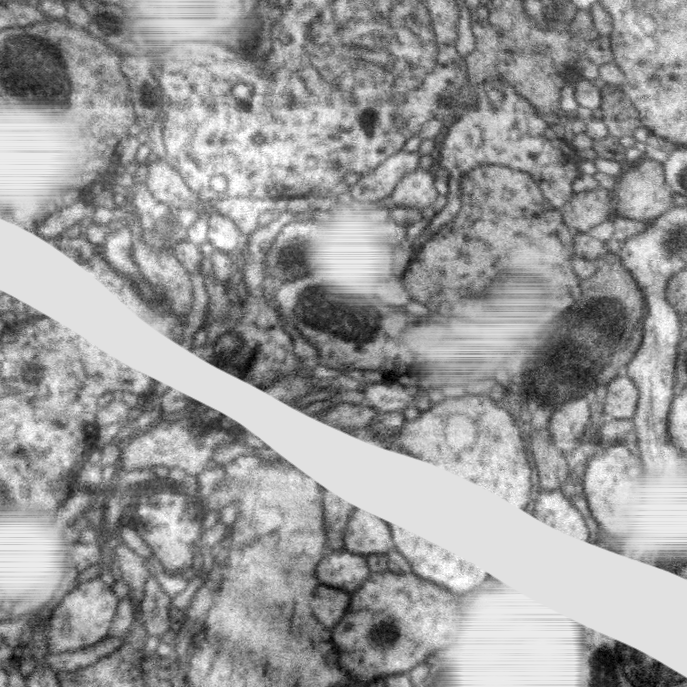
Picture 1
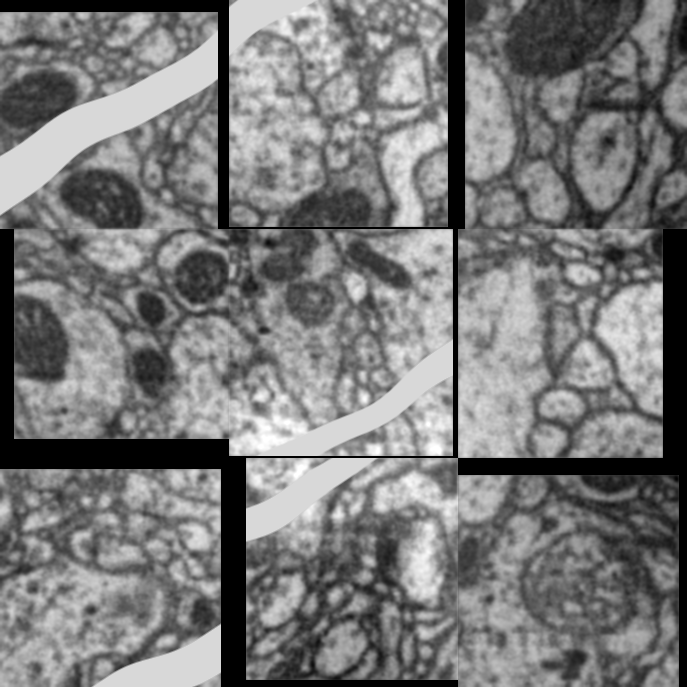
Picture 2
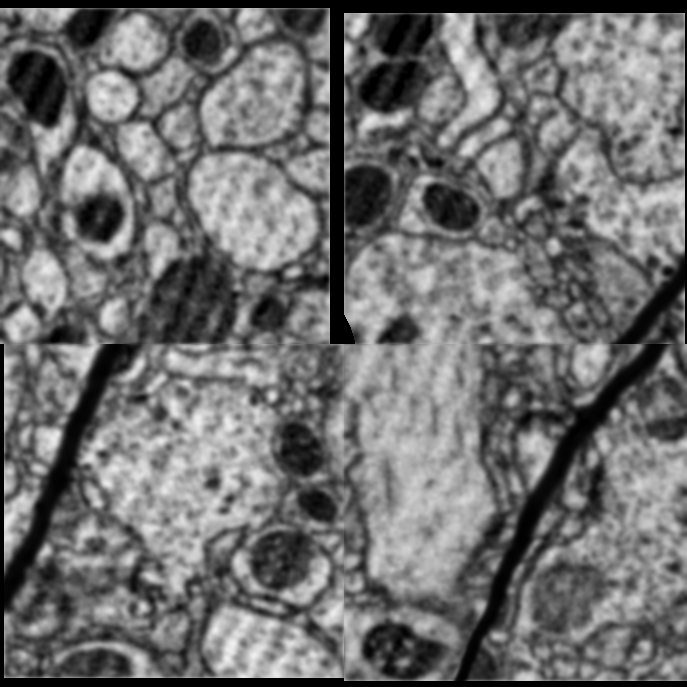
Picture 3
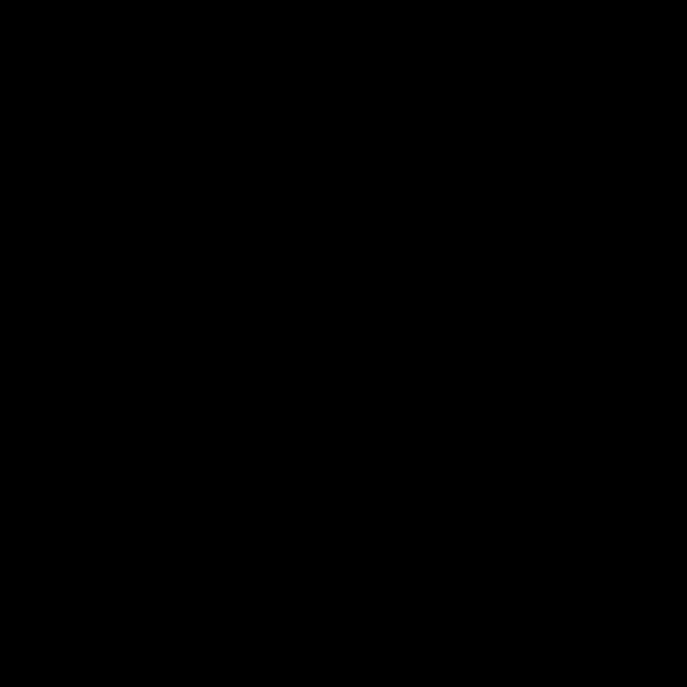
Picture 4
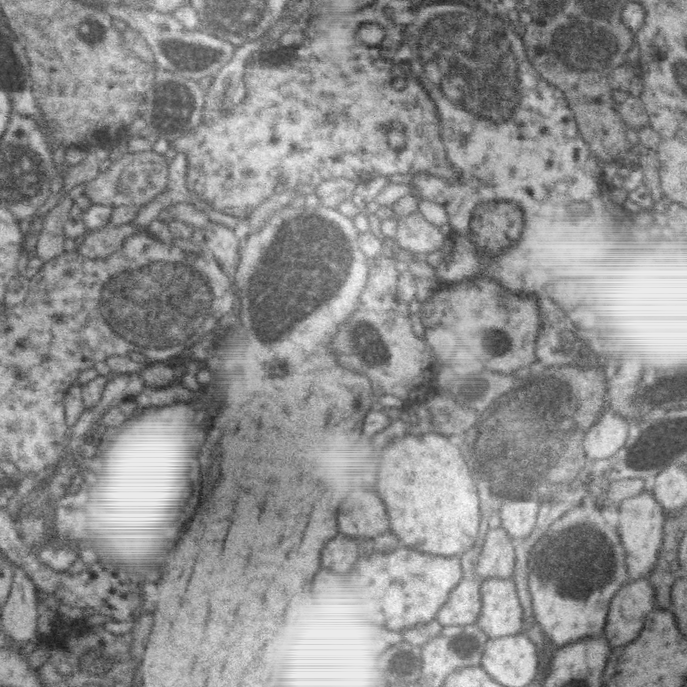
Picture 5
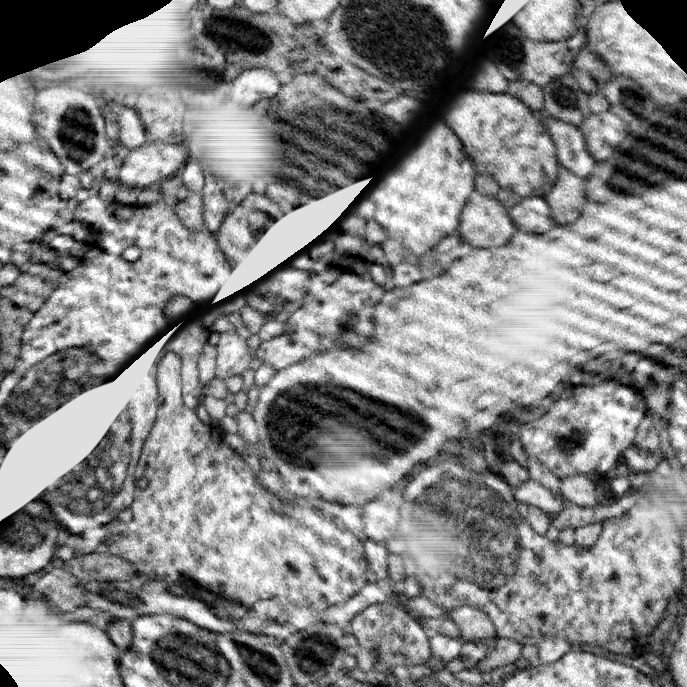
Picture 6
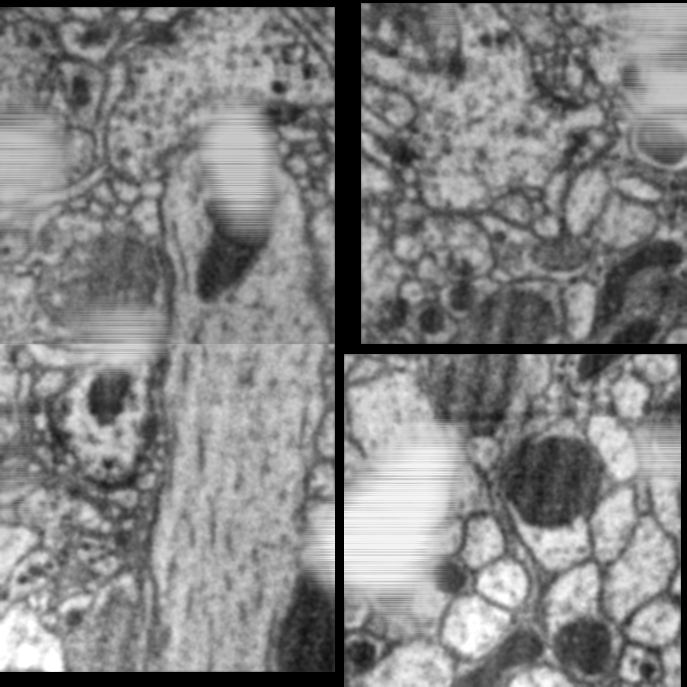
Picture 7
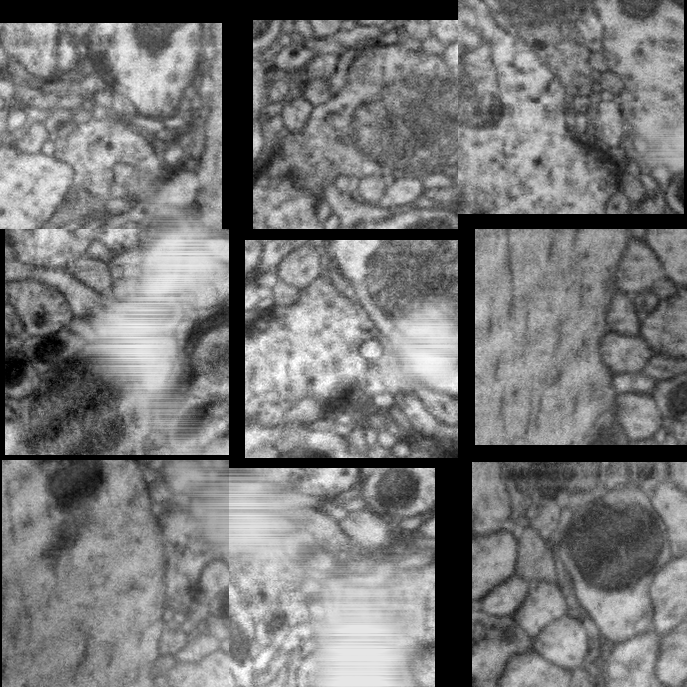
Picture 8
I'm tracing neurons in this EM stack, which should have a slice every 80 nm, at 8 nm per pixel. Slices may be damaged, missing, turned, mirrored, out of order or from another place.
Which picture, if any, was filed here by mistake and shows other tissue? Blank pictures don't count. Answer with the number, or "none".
none

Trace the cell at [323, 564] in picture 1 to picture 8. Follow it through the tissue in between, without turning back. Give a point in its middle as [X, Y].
[622, 319]

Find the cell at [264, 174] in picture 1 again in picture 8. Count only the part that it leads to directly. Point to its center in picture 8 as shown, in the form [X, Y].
[312, 349]

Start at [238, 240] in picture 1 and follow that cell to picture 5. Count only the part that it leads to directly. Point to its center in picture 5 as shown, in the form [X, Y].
[220, 241]

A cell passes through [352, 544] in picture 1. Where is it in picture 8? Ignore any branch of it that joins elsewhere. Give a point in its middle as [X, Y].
[640, 268]

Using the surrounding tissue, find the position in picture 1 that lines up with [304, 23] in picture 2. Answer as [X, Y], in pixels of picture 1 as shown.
[537, 152]

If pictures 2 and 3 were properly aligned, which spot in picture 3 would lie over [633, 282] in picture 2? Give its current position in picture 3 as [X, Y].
[294, 260]

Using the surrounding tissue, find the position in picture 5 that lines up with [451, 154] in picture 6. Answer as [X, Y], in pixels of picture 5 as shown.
[427, 536]

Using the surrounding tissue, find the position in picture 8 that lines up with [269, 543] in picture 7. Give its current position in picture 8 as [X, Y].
[564, 375]

